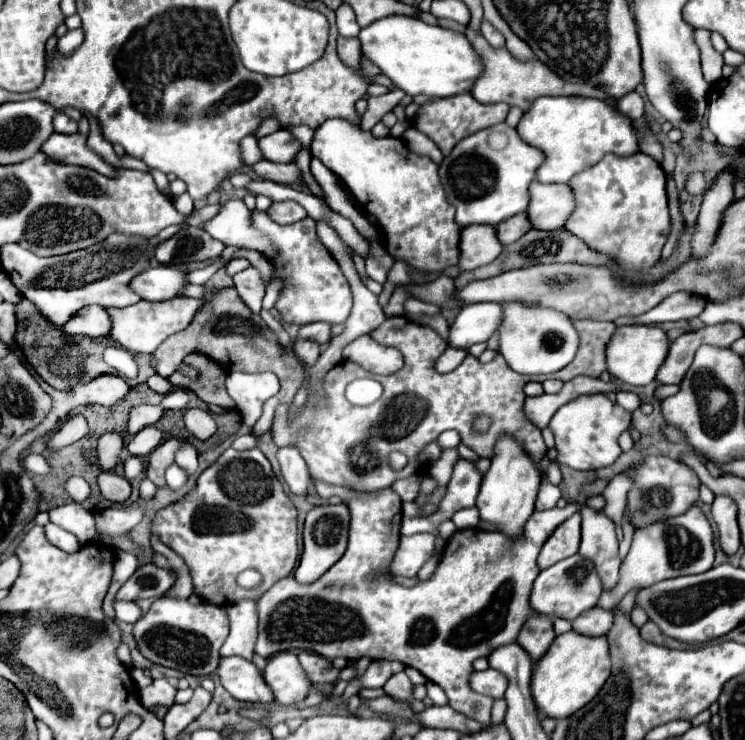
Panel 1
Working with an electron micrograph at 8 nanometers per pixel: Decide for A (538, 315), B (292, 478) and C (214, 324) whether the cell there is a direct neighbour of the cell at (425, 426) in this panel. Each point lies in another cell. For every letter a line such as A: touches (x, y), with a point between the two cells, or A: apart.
A: touches (510, 366)
B: touches (302, 458)
C: touches (275, 414)

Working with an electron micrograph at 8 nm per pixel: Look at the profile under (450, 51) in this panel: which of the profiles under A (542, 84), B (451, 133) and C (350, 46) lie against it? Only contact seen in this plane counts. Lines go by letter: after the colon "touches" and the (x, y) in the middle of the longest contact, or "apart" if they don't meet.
A: touches (480, 58)
B: touches (452, 95)
C: touches (360, 45)

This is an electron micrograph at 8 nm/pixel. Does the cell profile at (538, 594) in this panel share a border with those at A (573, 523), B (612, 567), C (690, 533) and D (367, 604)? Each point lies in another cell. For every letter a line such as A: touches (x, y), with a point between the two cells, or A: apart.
A: touches (558, 561)
B: touches (594, 568)
C: touches (599, 597)
D: touches (530, 592)

